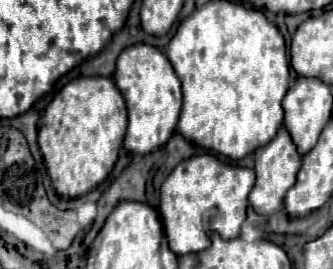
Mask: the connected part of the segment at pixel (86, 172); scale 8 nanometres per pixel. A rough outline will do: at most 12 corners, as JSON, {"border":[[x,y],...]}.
{"border":[[111,77],[47,105],[39,149],[61,197],[113,169],[127,107]]}

